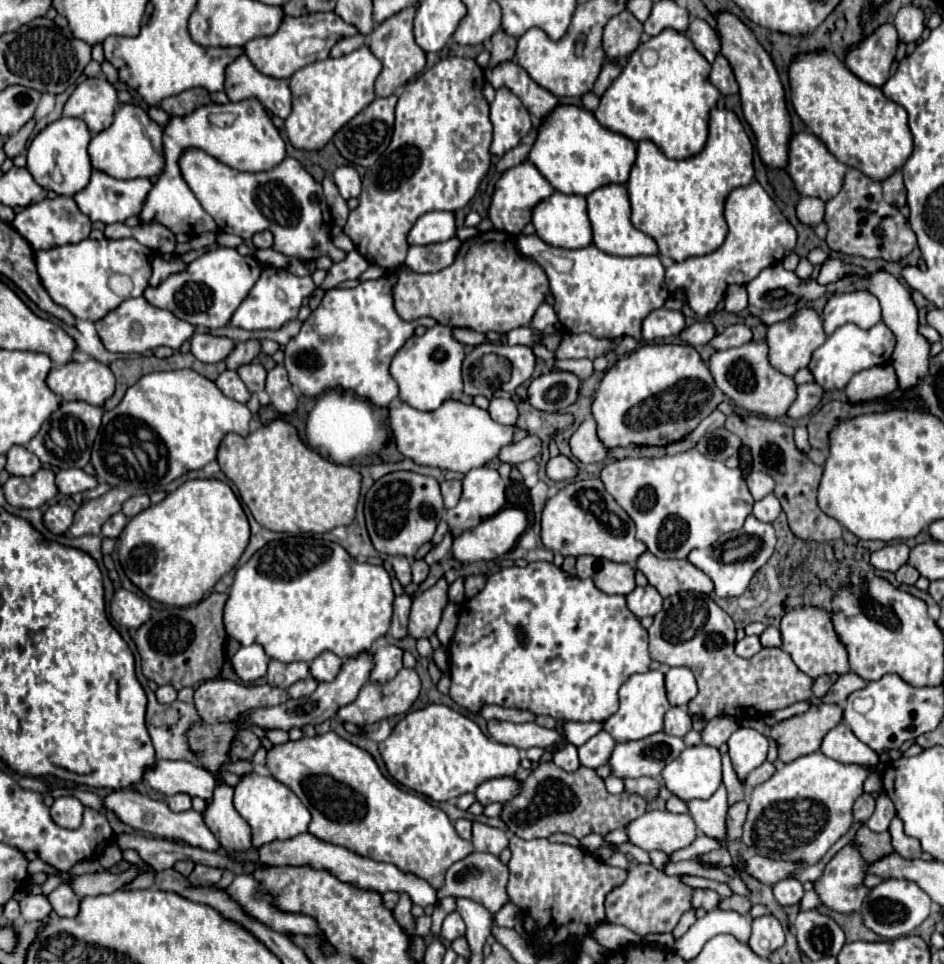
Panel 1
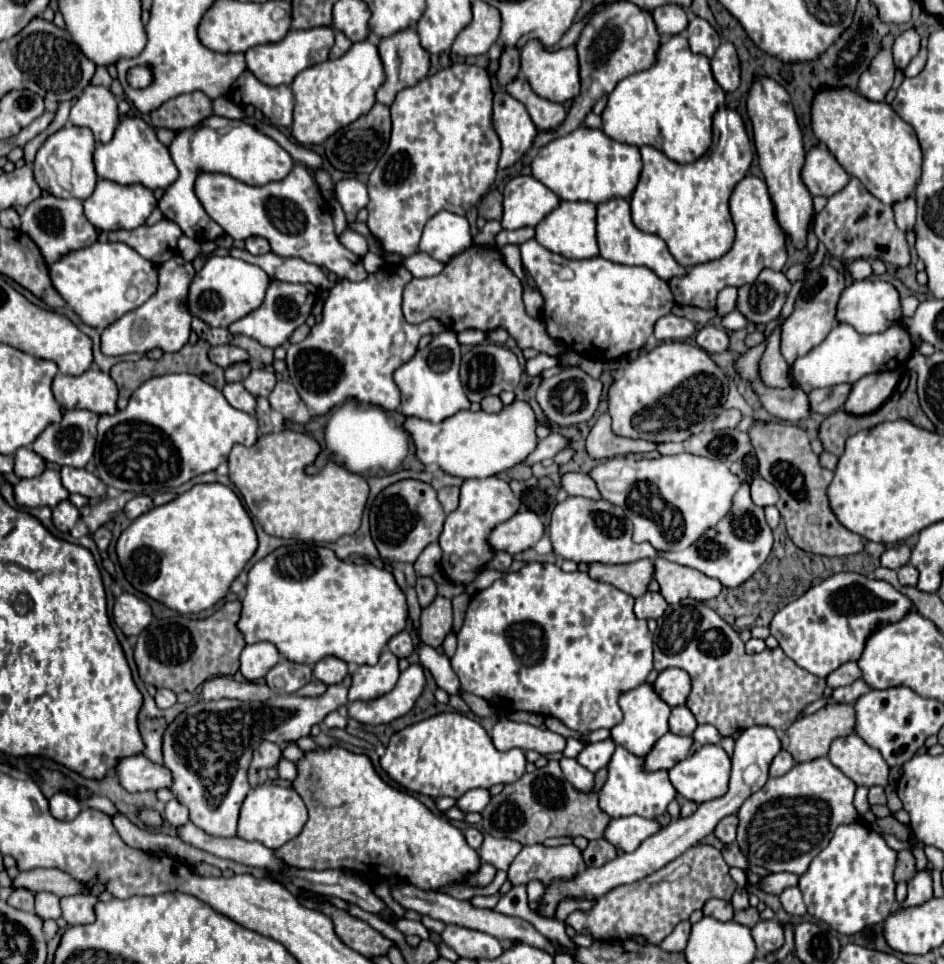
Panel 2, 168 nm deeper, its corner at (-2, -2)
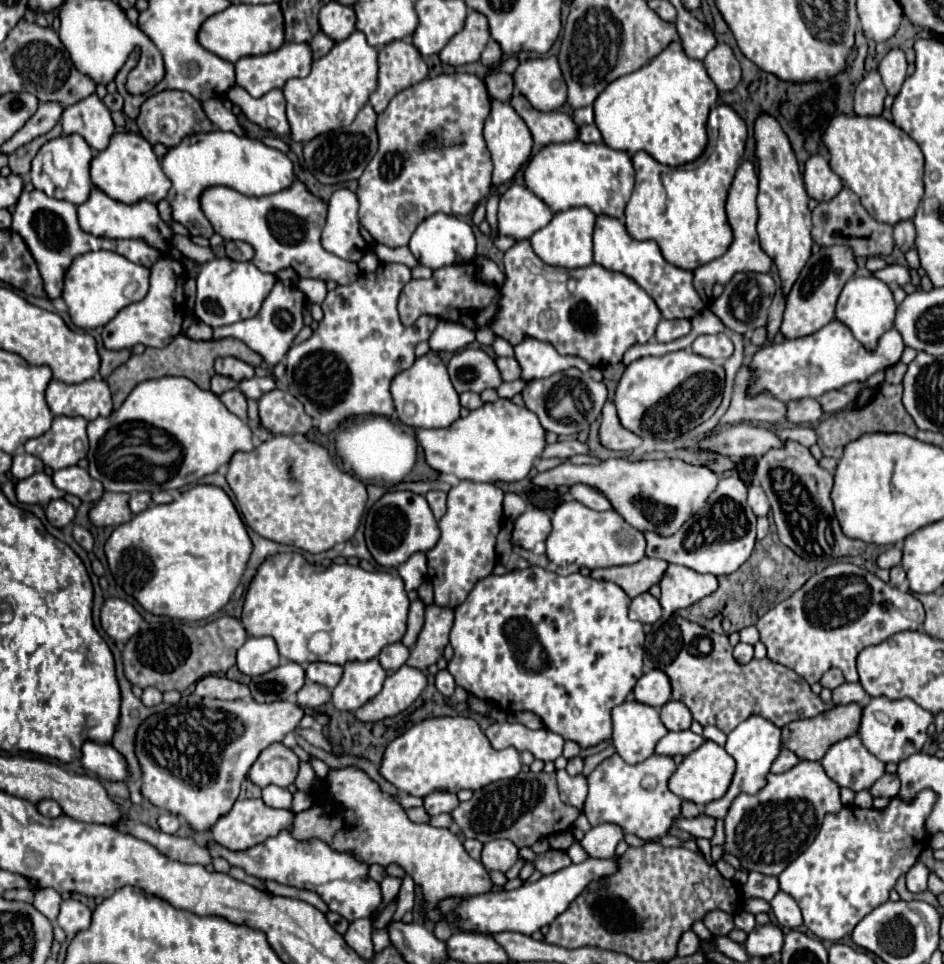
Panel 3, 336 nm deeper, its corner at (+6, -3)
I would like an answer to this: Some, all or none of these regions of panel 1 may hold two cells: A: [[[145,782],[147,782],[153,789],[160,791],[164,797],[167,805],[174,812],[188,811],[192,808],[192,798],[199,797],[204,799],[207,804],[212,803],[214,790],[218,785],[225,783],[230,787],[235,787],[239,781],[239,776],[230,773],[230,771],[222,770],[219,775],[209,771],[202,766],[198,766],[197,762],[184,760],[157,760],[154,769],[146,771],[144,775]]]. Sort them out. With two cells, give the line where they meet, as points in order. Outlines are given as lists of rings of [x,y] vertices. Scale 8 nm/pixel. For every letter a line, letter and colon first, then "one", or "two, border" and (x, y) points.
A: two, border (165, 797), (178, 792), (186, 792), (192, 797)

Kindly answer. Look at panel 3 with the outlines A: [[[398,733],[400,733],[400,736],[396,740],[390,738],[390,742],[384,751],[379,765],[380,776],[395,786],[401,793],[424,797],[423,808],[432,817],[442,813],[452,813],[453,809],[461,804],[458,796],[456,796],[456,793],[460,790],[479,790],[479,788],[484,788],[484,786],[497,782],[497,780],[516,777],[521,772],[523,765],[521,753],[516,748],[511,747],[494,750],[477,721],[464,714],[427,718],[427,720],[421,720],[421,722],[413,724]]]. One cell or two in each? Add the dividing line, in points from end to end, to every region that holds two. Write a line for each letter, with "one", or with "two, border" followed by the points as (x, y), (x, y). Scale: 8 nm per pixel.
A: two, border (455, 794), (449, 791), (433, 791), (424, 797)

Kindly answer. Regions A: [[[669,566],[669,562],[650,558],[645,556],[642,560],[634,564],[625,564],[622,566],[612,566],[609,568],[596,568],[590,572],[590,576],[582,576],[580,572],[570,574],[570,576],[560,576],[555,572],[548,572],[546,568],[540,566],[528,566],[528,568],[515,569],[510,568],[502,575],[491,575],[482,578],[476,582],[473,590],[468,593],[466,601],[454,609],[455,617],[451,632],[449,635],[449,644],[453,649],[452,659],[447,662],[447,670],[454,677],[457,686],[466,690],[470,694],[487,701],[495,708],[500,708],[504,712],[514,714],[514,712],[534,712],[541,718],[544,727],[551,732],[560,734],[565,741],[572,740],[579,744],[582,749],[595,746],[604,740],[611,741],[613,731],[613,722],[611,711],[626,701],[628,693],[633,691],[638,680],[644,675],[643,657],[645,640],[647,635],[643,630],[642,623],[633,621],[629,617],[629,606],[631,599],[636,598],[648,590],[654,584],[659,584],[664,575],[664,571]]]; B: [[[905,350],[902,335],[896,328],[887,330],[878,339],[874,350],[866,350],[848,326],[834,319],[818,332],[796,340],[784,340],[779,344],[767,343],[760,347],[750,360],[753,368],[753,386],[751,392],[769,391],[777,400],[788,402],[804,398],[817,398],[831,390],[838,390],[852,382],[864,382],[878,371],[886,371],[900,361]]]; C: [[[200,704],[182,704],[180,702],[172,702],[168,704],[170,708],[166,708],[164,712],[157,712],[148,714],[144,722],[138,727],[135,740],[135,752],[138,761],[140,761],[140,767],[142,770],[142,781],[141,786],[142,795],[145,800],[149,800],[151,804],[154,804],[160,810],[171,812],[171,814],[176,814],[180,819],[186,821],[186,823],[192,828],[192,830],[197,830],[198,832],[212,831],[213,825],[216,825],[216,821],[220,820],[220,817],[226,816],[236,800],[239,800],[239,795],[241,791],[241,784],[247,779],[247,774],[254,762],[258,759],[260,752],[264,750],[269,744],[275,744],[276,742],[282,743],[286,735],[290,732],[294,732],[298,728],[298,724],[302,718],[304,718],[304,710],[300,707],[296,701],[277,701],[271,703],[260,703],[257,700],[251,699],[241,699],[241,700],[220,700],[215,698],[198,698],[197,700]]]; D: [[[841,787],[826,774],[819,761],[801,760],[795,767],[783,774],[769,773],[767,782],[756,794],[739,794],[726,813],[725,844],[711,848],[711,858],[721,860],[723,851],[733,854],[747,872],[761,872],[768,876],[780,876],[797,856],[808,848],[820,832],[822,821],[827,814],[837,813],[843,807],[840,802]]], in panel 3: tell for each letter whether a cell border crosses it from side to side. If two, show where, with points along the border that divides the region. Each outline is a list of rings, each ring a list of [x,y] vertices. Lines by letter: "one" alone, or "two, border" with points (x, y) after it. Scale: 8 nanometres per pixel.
A: two, border (589, 576), (594, 579), (604, 579), (615, 583), (631, 598)
B: one
C: one
D: one

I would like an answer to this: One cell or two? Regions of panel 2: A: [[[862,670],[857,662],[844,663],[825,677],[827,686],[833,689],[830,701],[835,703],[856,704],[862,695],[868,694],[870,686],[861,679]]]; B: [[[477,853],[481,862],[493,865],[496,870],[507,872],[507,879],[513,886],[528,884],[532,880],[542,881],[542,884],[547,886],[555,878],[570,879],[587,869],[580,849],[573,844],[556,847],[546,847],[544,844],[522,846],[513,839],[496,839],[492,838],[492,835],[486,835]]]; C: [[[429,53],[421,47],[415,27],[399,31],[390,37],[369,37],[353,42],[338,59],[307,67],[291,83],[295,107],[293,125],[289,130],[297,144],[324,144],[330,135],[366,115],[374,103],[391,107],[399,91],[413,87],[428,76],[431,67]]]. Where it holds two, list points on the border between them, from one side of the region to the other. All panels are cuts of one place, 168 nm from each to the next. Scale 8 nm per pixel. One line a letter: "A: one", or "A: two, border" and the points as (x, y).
A: two, border (860, 679), (857, 678), (849, 684), (837, 686), (833, 689)
B: two, border (523, 846), (509, 864), (507, 871)
C: two, border (378, 39), (376, 45), (384, 72), (384, 80), (375, 91), (375, 99), (377, 101)

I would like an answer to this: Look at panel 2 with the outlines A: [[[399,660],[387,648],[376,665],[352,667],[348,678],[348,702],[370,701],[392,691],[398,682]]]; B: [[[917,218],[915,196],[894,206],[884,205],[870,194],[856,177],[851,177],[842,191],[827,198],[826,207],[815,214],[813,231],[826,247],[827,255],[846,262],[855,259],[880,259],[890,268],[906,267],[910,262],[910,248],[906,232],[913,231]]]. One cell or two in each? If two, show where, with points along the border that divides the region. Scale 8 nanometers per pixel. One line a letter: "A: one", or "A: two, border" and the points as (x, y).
A: one
B: two, border (893, 206), (894, 221), (905, 233)

